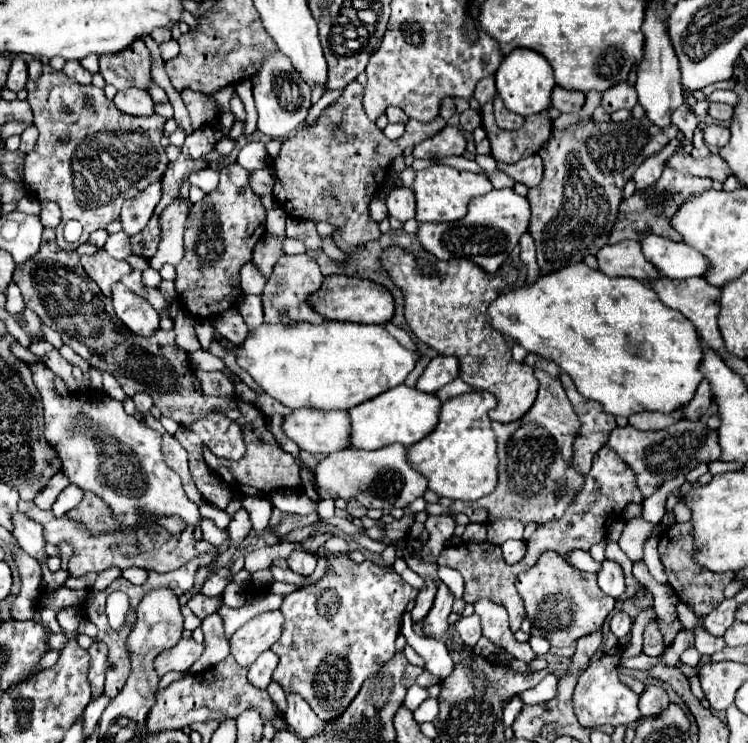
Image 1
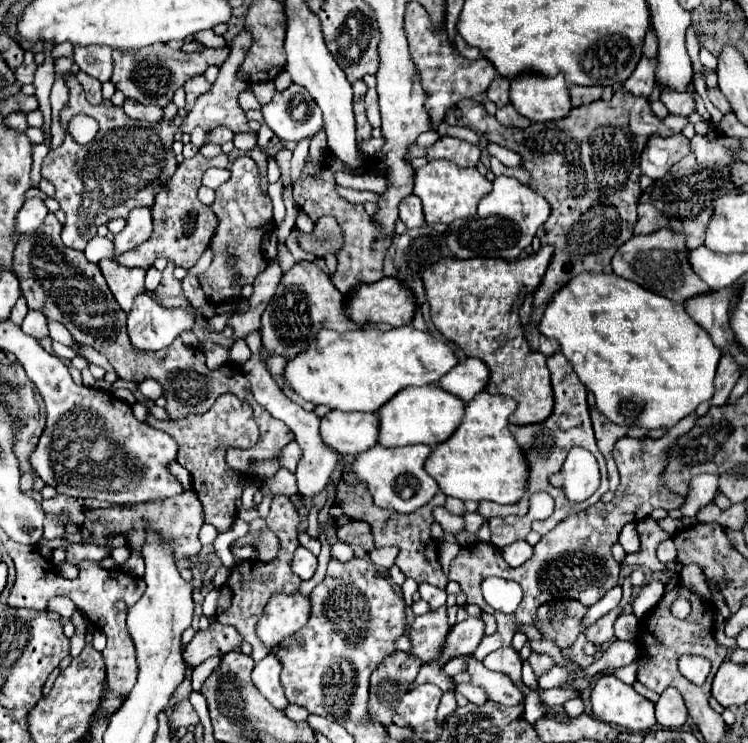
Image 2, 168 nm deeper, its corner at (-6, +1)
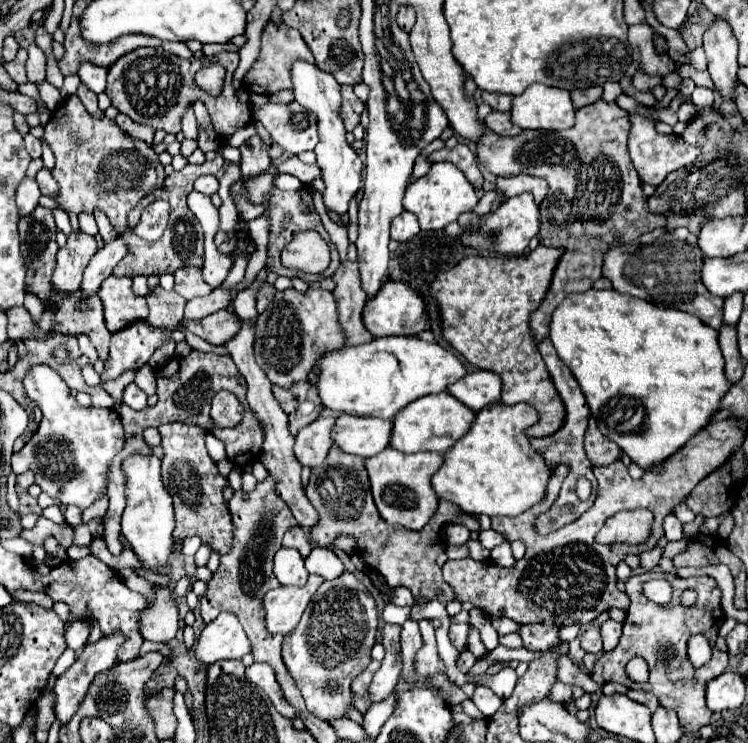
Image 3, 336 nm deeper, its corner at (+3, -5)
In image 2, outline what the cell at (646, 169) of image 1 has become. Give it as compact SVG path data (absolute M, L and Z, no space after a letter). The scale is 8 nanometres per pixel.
M683 134L667 138L653 136L641 154L641 172L653 180L663 178L673 164L689 154L689 140Z

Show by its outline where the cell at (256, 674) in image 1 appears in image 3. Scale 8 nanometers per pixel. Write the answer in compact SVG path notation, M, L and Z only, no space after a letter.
M254 662L250 668L246 668L246 678L248 678L252 684L260 686L260 688L268 694L268 698L272 700L272 704L276 706L276 710L280 710L282 716L286 716L286 718L290 718L290 720L296 718L296 710L294 710L294 708L288 704L288 700L284 698L284 692L282 692L282 688L280 688L280 684L276 682L274 670L272 670L268 664L256 664L256 662Z

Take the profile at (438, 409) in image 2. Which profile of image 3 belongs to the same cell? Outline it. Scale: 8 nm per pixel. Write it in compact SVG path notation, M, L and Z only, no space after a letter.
M450 392L424 396L424 398L418 398L416 402L410 402L404 410L400 410L400 414L396 414L390 446L400 450L400 452L408 452L408 454L410 452L422 452L422 450L444 454L464 434L468 434L474 420L476 420L476 412L470 410L460 400L456 400Z

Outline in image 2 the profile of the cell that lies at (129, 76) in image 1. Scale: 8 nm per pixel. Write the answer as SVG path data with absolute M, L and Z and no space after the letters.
M153 44L153 48L145 48L145 52L133 52L133 56L121 56L121 52L113 52L111 82L127 98L165 108L171 102L175 88L183 86L189 76L203 74L207 70L207 66L211 66L211 64L221 66L225 62L227 54L229 54L229 46L217 48L217 50L205 48L201 52L185 54L183 50L171 50L165 44Z

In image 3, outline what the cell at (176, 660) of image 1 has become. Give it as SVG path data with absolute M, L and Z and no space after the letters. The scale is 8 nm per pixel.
M224 612L202 630L194 654L202 664L214 664L218 660L242 658L250 650L250 640L236 614Z

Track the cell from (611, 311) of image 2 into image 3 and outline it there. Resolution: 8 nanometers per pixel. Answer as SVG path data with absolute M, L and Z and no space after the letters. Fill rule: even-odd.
M588 290L584 294L570 294L564 298L562 306L558 306L552 314L550 340L584 390L598 430L608 440L616 442L642 470L660 468L690 438L704 430L712 422L712 416L720 410L722 396L732 386L724 374L724 358L718 346L716 330L682 310L662 308L640 298L624 296L616 290ZM638 408L644 408L646 414L638 432L620 434L614 426L608 426L622 424L632 418Z

